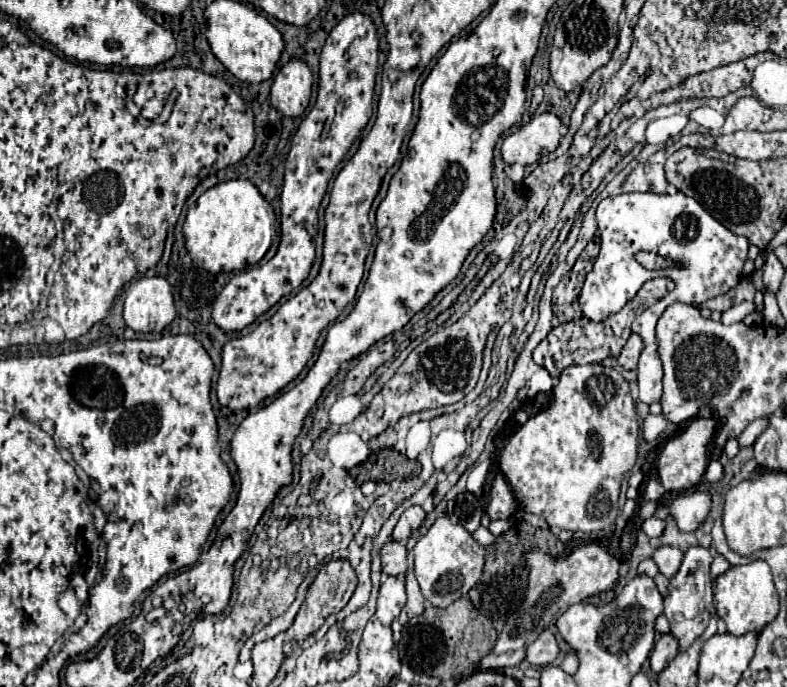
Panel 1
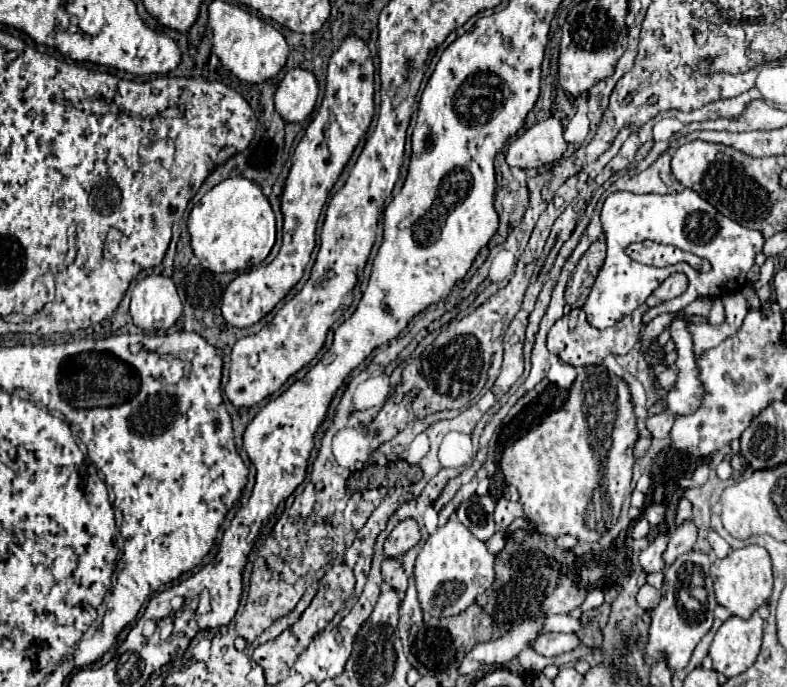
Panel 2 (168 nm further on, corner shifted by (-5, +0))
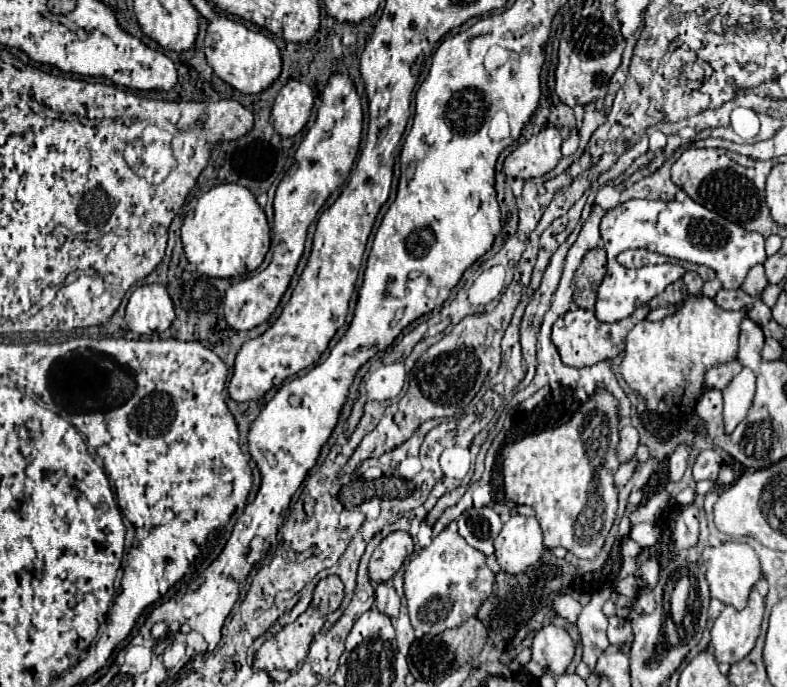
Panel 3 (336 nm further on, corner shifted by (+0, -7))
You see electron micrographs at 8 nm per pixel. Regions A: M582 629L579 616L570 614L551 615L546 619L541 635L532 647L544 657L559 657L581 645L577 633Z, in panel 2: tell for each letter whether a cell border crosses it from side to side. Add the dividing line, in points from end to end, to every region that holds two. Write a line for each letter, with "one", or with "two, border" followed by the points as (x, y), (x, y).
A: two, border (541, 634), (547, 631), (576, 634)

